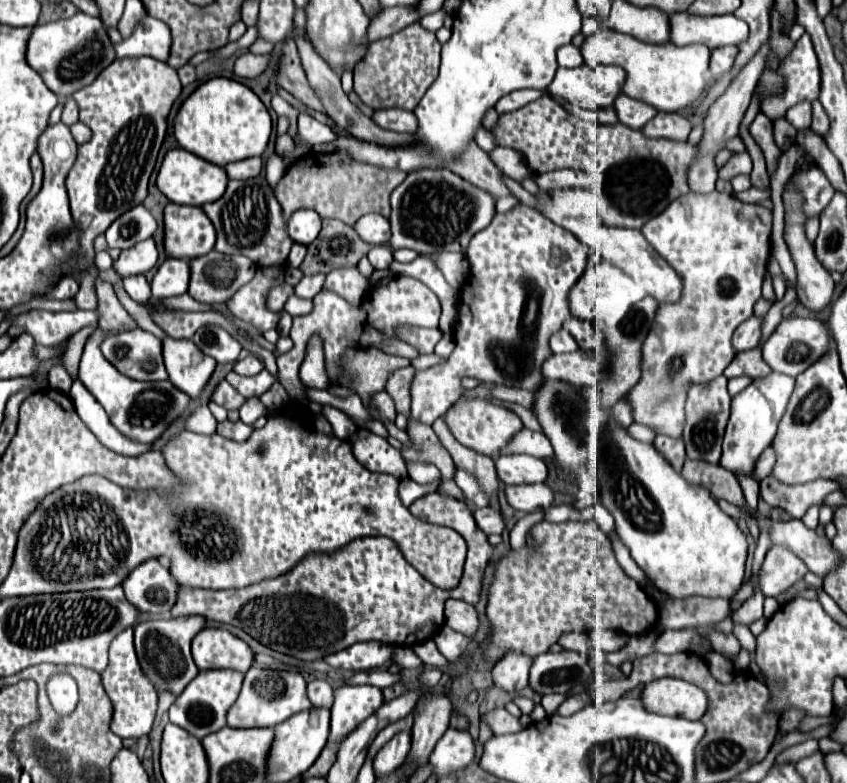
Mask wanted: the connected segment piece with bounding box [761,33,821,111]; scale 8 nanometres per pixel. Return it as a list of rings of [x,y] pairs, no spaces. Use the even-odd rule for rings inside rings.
[[[803,33],[803,37],[795,43],[795,49],[787,55],[787,59],[783,59],[779,75],[785,79],[781,91],[763,99],[761,109],[789,109],[801,101],[813,103],[819,99],[821,69],[809,33]]]

